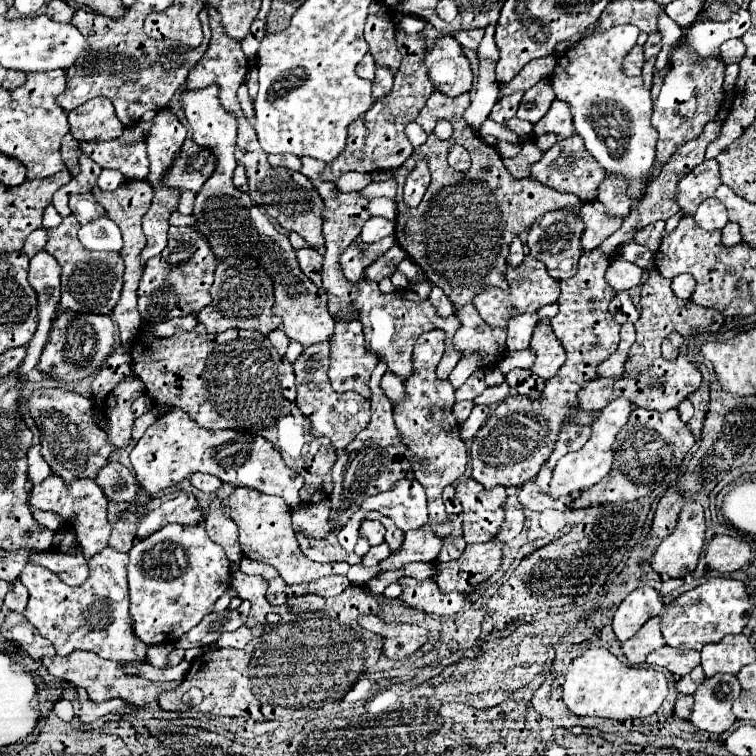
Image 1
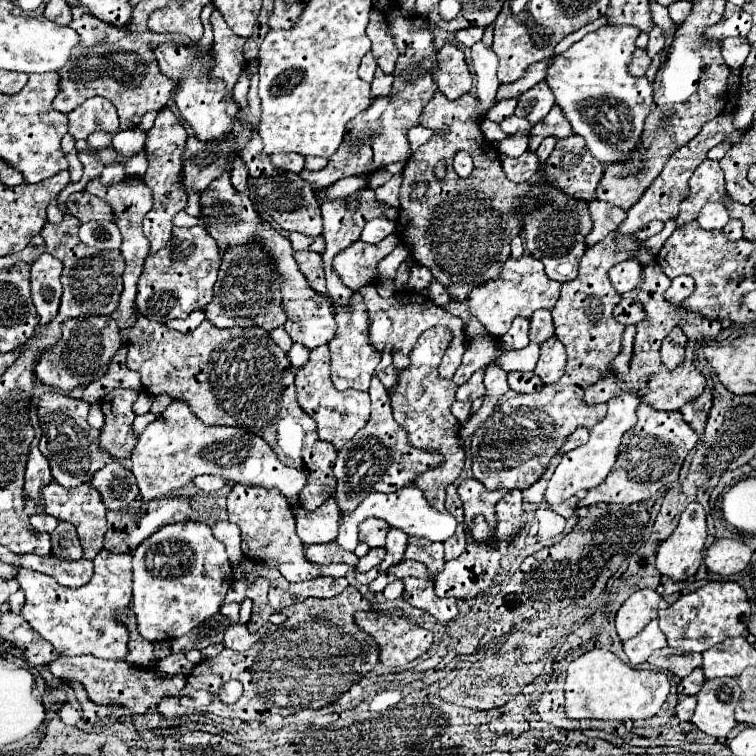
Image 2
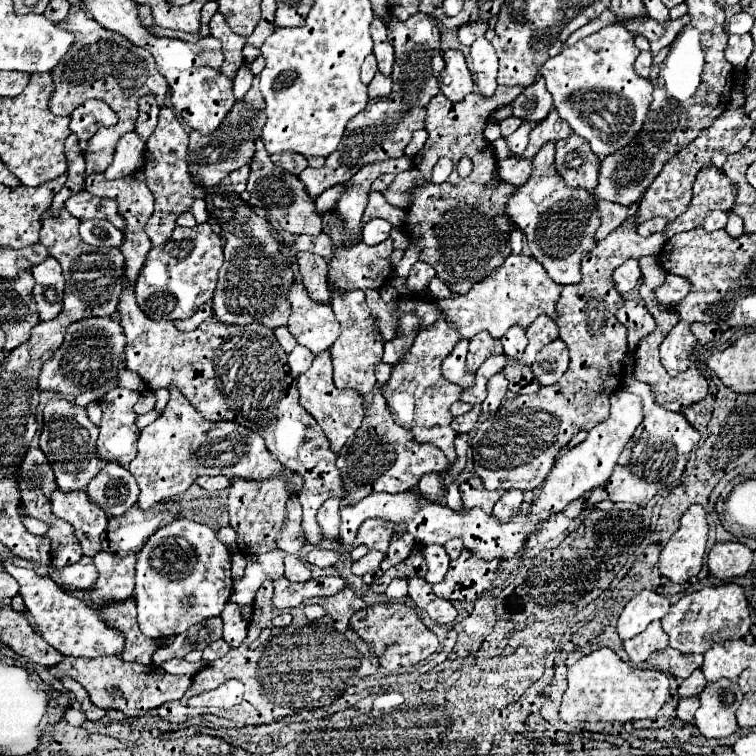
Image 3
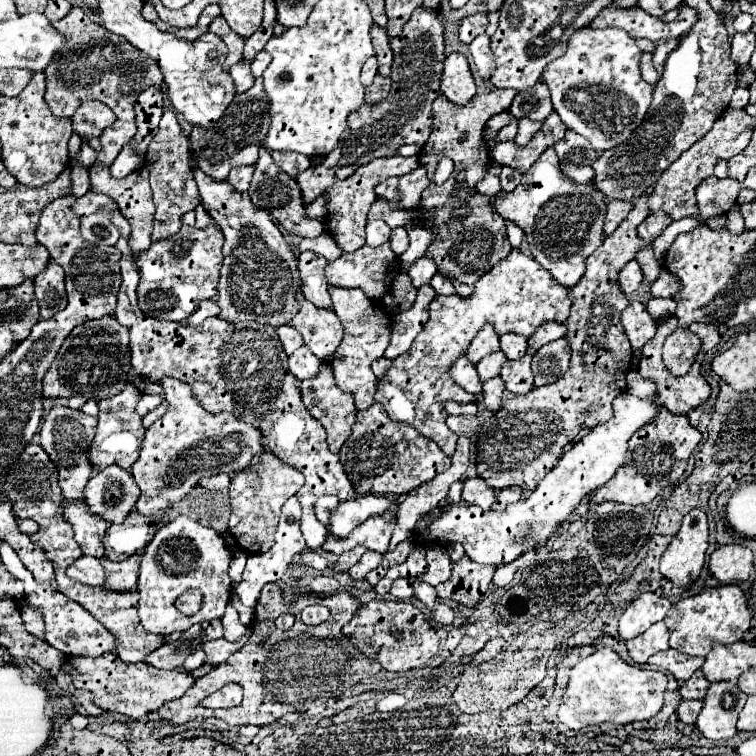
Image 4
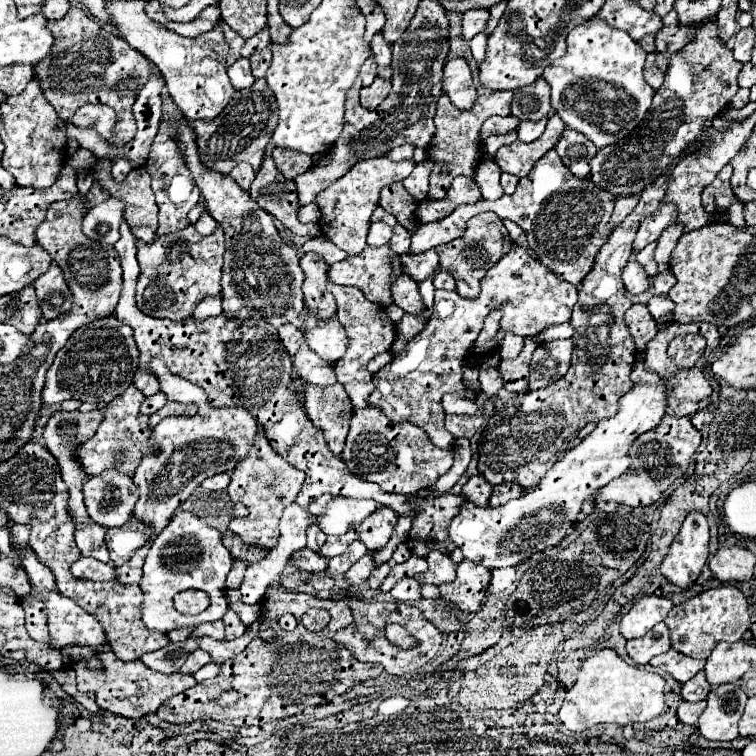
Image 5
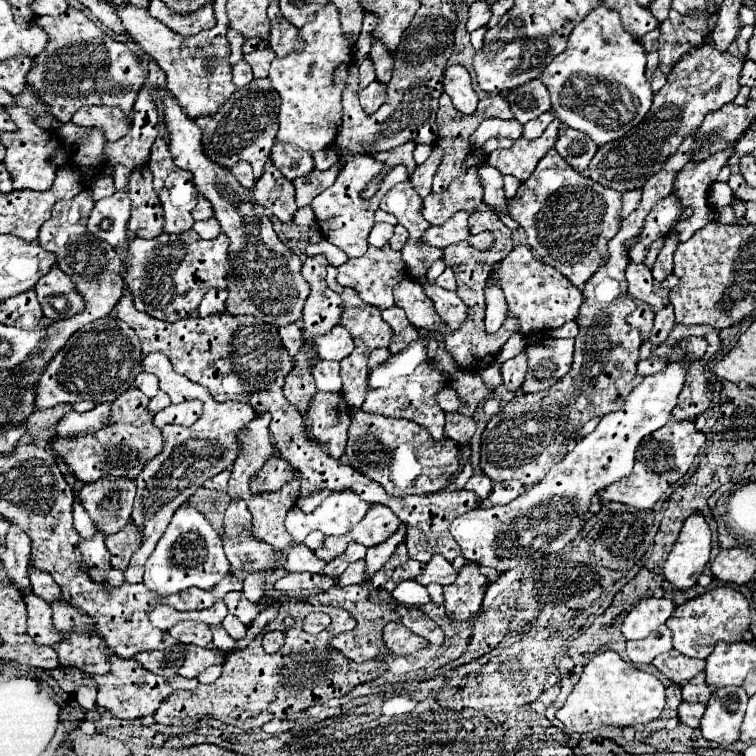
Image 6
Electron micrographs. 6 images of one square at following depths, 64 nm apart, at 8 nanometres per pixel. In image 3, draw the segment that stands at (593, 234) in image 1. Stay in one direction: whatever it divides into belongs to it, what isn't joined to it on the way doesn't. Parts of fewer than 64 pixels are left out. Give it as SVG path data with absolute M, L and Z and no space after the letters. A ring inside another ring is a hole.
M600 200L596 204L596 212L600 218L600 228L594 234L594 240L604 240L616 226L620 226L628 218L628 208L616 202Z

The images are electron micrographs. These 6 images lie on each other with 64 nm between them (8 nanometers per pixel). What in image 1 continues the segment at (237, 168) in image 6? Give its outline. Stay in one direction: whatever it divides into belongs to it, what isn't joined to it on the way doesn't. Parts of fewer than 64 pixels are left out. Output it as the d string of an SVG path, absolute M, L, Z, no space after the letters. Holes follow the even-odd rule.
M238 164L236 170L234 170L234 186L242 192L248 192L248 178L246 178L246 172L244 172L242 164Z

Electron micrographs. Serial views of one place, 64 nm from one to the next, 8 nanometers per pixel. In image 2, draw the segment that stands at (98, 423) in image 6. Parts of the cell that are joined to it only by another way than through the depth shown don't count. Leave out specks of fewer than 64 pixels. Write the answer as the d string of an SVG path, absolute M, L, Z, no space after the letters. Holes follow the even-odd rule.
M46 392L38 398L38 420L44 436L40 438L40 452L50 462L54 480L64 488L90 482L94 472L110 462L110 454L100 448L100 430L92 428L86 420L88 410L88 402L60 392Z

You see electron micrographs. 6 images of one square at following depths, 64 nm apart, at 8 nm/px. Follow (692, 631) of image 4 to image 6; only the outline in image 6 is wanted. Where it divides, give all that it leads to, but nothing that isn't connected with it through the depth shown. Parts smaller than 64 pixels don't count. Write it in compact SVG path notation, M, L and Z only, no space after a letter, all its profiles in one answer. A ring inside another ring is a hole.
M720 586L702 596L696 596L674 608L672 616L666 620L666 626L672 630L674 648L690 658L706 658L714 650L716 642L740 642L742 634L750 626L750 608L742 592L732 586Z

